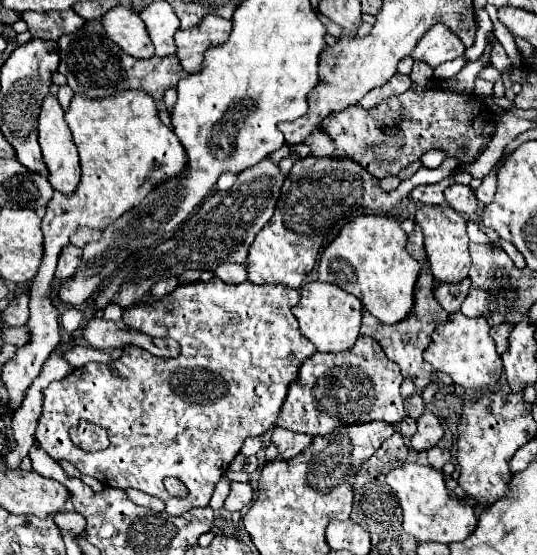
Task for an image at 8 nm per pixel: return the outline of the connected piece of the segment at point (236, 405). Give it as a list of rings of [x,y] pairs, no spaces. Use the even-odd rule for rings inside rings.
[[[213,278],[209,282],[185,282],[185,284],[179,284],[171,294],[167,294],[163,300],[157,300],[153,304],[137,304],[137,306],[131,306],[125,310],[123,314],[123,322],[127,326],[131,326],[133,330],[139,330],[147,336],[159,336],[159,338],[173,338],[181,344],[181,354],[177,356],[177,360],[161,360],[153,354],[149,354],[147,350],[143,348],[137,348],[137,346],[125,346],[123,348],[123,356],[119,360],[115,360],[111,366],[117,370],[119,376],[113,376],[111,374],[111,366],[105,366],[105,364],[87,364],[87,366],[81,366],[81,368],[75,368],[71,374],[67,374],[67,378],[59,380],[59,382],[51,382],[51,386],[47,386],[47,390],[43,390],[43,412],[41,412],[41,418],[39,418],[39,424],[37,424],[37,432],[35,432],[35,440],[39,444],[39,448],[43,448],[53,460],[69,460],[71,464],[75,464],[75,468],[81,472],[81,474],[89,474],[97,480],[101,480],[105,486],[113,486],[113,488],[123,488],[123,490],[129,490],[129,488],[135,488],[135,490],[141,490],[145,494],[151,494],[151,496],[157,496],[165,502],[165,512],[171,514],[171,516],[179,516],[179,514],[185,514],[187,510],[195,508],[195,506],[209,506],[209,500],[211,500],[211,494],[215,490],[215,484],[221,480],[221,476],[227,472],[231,460],[235,458],[235,454],[241,450],[243,446],[243,440],[247,436],[261,436],[267,428],[273,426],[279,410],[281,410],[281,404],[285,402],[285,394],[287,394],[287,388],[289,384],[297,378],[297,372],[299,372],[299,366],[303,364],[305,358],[313,356],[317,352],[317,348],[299,332],[297,328],[297,320],[295,316],[291,314],[291,308],[299,302],[299,290],[293,290],[293,288],[287,288],[287,286],[275,286],[275,284],[253,284],[253,282],[243,282],[243,284],[225,284],[223,280],[219,278]],[[79,420],[89,420],[97,426],[103,426],[107,432],[109,432],[109,448],[103,450],[103,452],[85,452],[81,450],[79,446],[75,446],[71,440],[69,440],[69,428],[77,426]],[[167,476],[175,476],[179,478],[187,488],[189,488],[189,496],[185,500],[181,498],[173,498],[167,494],[165,486],[163,486],[163,480]]]

